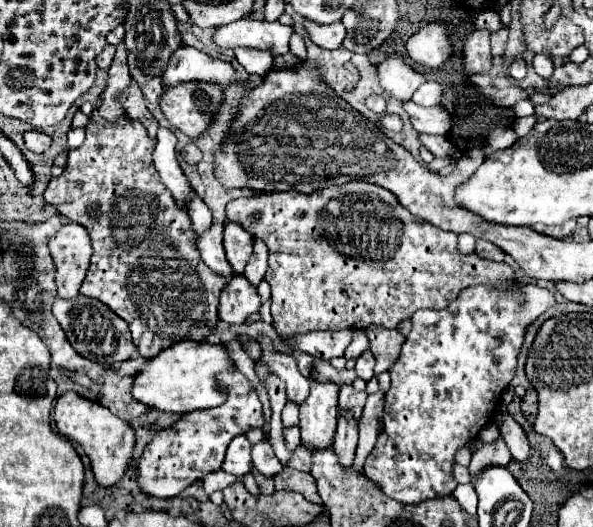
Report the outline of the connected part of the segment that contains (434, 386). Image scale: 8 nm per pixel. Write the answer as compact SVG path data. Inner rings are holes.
M516 283L508 291L494 289L492 285L476 285L464 289L458 301L454 301L446 311L420 309L414 313L412 331L406 337L402 355L390 369L392 387L384 397L384 429L364 463L366 477L370 477L370 481L374 481L388 497L408 505L452 495L458 485L452 475L456 451L474 441L480 429L492 419L502 391L514 377L524 329L554 303L554 295L536 285L524 287Z

